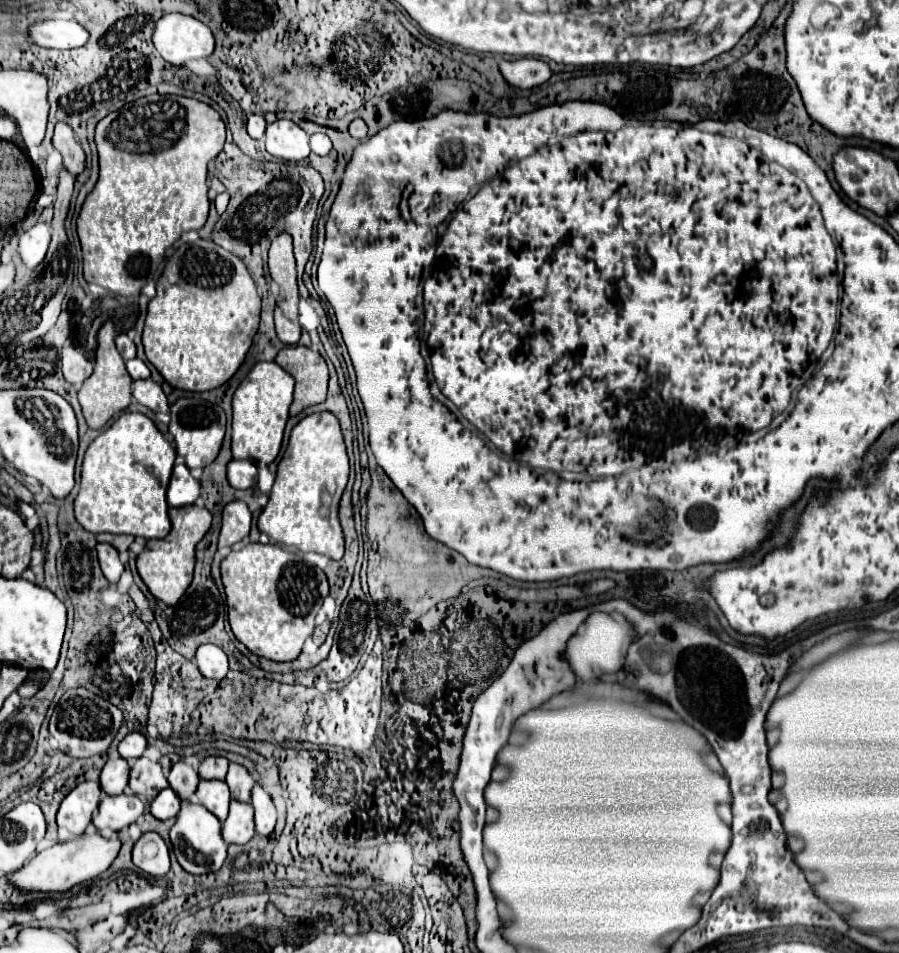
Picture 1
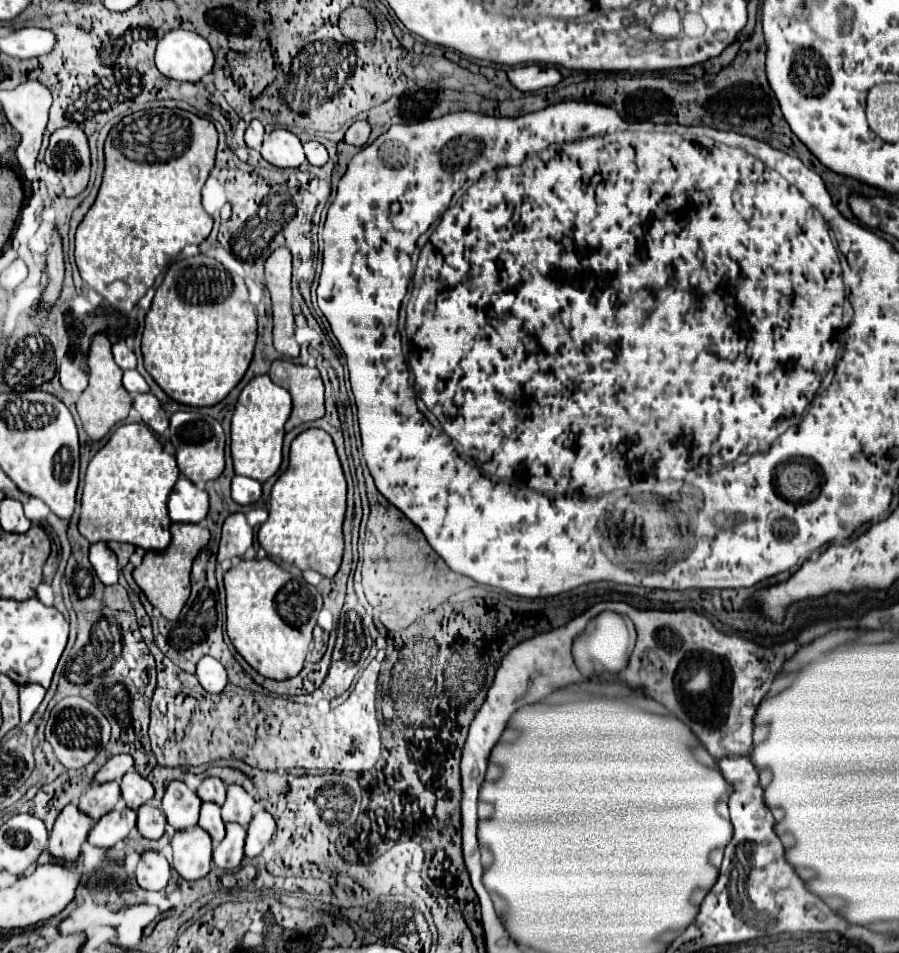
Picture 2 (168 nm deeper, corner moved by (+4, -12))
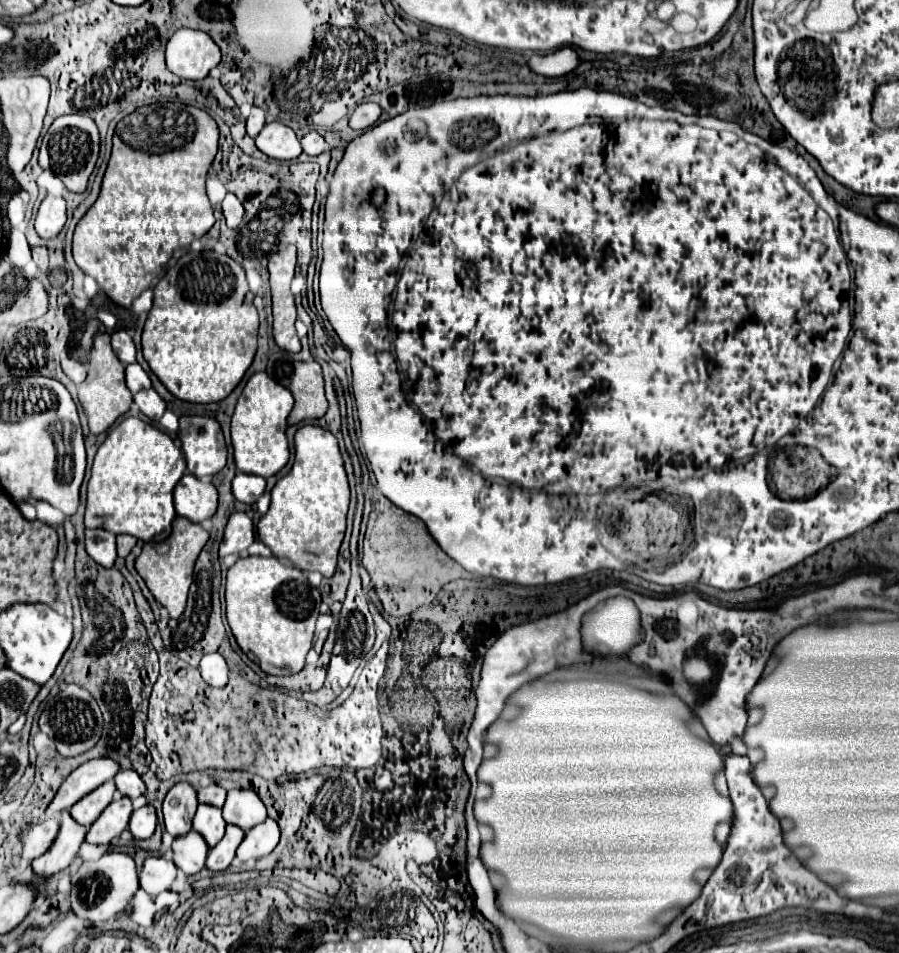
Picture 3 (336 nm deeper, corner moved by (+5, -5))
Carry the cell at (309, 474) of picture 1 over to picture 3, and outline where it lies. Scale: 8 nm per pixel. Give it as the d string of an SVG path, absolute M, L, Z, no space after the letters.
M303 425L295 433L295 463L291 471L279 479L271 491L271 507L257 523L257 535L281 563L289 563L303 571L311 587L318 588L320 580L315 581L318 572L321 578L333 577L337 569L337 553L345 535L345 515L349 507L349 483L339 453L337 439L323 427Z

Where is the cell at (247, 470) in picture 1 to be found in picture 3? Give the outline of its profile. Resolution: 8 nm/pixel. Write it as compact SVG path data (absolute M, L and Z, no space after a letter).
M237 473L233 479L233 495L241 503L255 503L261 493L265 491L265 479L257 475L247 475L247 473Z

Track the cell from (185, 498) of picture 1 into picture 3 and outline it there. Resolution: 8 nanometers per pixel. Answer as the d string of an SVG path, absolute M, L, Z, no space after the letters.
M187 473L175 487L175 511L189 521L201 523L211 519L217 511L217 489L213 483L205 483Z

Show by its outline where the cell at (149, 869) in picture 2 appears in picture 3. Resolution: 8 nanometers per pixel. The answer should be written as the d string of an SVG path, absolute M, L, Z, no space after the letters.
M151 855L145 859L139 879L141 879L141 887L147 893L157 895L171 887L171 883L175 881L175 875L177 875L177 869L175 869L173 861L165 861L163 857Z

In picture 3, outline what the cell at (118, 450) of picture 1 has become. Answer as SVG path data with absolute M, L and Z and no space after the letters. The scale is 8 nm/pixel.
M139 417L115 425L99 447L87 485L85 527L127 533L141 541L165 541L175 517L173 489L187 469L183 451L173 439Z

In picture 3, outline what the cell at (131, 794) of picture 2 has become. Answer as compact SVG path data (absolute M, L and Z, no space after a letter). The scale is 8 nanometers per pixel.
M119 771L115 775L115 785L117 785L117 791L129 799L135 799L145 793L145 783L135 771Z

